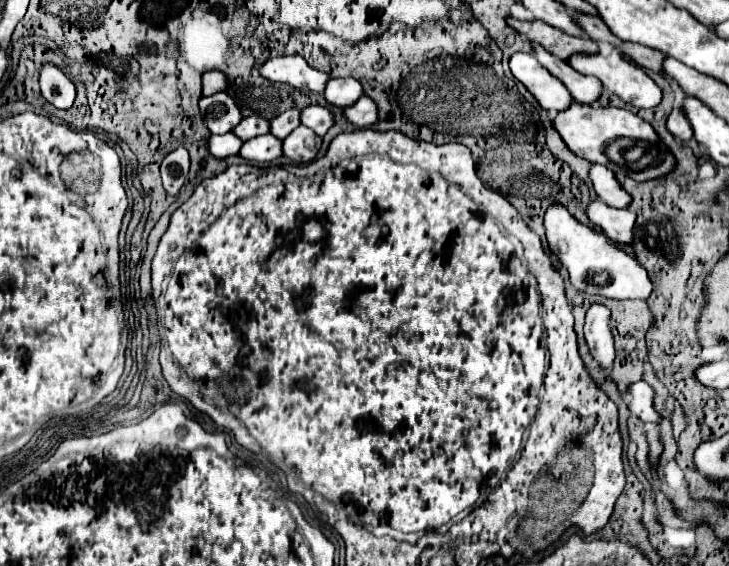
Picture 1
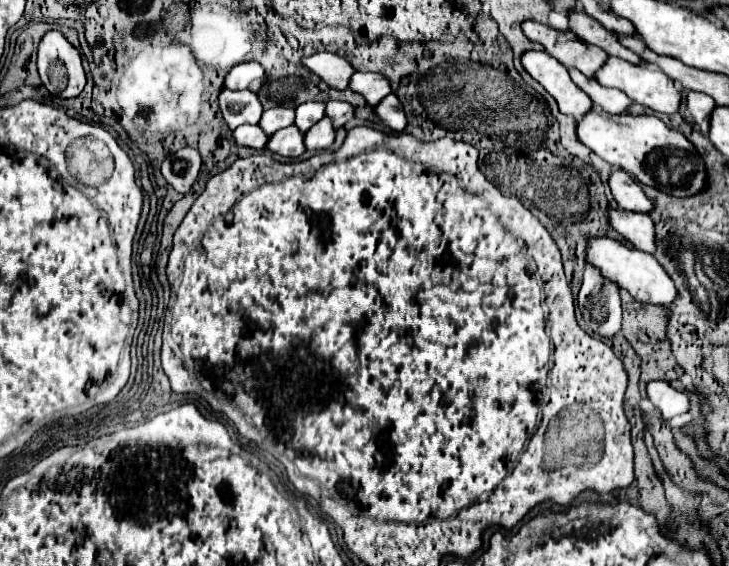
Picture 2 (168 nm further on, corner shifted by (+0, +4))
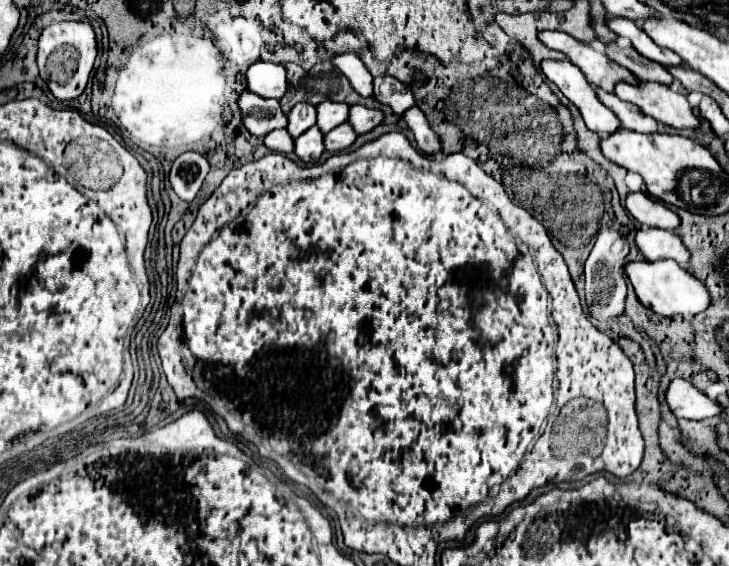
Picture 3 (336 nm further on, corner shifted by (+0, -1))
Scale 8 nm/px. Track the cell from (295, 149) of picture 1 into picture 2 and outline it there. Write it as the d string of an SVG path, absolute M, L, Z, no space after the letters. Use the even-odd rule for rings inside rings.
M329 117L319 121L305 133L307 151L317 151L317 149L323 151L323 149L329 149L333 143L335 143L335 127Z

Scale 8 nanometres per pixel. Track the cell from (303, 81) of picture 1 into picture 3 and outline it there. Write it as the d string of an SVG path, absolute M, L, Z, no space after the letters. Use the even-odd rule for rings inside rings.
M339 54L329 60L351 84L351 88L361 96L371 96L373 76L365 68L365 64L355 54Z

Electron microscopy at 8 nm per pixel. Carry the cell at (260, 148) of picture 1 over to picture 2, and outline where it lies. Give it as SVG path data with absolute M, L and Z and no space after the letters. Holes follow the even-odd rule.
M295 125L279 129L275 135L269 137L267 151L279 153L283 157L301 157L307 151L303 145L303 131L295 129Z

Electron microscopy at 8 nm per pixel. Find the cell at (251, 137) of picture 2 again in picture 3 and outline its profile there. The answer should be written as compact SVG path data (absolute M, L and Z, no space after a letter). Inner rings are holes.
M273 130L273 132L265 134L263 144L269 150L281 152L281 154L289 154L293 150L293 138L287 134L287 130Z

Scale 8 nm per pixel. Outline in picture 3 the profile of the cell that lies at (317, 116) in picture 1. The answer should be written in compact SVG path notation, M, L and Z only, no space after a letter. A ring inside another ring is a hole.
M349 106L349 114L347 114L347 122L353 126L353 130L357 134L369 132L371 128L375 128L377 124L381 124L383 120L383 112L381 110L367 110L365 106Z

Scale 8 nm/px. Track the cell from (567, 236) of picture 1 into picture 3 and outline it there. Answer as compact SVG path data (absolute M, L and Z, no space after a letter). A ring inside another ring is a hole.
M627 262L623 272L633 284L639 302L661 316L693 316L709 306L705 286L697 278L691 278L691 274L687 274L677 262Z

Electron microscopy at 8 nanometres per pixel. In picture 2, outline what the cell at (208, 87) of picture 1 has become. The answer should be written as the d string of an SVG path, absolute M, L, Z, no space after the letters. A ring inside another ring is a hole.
M249 61L249 63L239 63L229 71L229 75L225 79L225 89L259 91L265 81L267 81L265 69L259 63Z

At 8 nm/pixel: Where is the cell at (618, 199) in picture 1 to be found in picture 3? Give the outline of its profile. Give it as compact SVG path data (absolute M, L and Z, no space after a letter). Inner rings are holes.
M631 192L625 198L625 208L627 212L639 222L663 230L673 230L679 226L679 216L673 214L665 204L649 198L643 192Z

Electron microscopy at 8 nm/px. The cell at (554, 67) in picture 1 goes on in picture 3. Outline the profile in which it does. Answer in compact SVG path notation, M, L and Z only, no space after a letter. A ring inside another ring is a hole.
M597 86L595 88L595 94L597 98L601 100L601 104L605 104L619 120L621 120L621 126L627 128L627 130L635 130L635 132L645 132L645 134L651 134L651 132L657 132L657 122L649 116L645 116L635 104L629 104L629 102L623 102L619 100L615 94L609 94L605 90L599 90Z

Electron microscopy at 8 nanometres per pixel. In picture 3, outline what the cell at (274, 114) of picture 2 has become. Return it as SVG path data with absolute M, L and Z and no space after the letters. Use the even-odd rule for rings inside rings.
M299 102L287 112L287 132L293 138L303 134L303 130L311 128L313 124L315 124L315 106L313 104Z

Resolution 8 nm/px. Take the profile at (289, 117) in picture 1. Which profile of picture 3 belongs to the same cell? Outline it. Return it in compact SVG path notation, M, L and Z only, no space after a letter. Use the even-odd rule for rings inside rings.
M321 102L315 106L317 108L317 128L327 134L335 126L343 124L347 120L347 104L337 104L337 102Z

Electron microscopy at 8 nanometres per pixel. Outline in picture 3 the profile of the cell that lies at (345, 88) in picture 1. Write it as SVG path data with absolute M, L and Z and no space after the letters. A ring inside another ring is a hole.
M379 76L373 80L373 98L389 106L395 114L403 114L407 108L415 106L411 88L393 76Z

